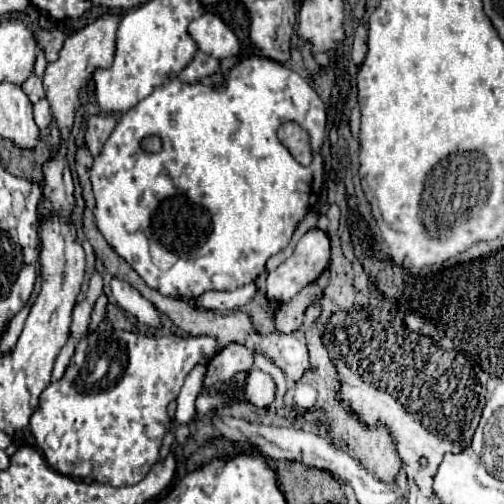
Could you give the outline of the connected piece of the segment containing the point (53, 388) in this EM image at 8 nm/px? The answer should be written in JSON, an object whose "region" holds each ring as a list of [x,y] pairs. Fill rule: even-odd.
{"region":[[[92,332],[78,344],[72,362],[62,380],[52,382],[40,396],[40,408],[30,418],[30,430],[42,448],[48,464],[66,474],[78,478],[92,478],[96,482],[104,482],[110,486],[130,486],[138,484],[150,468],[158,462],[162,438],[170,428],[170,418],[166,414],[166,406],[174,400],[184,384],[186,374],[198,364],[206,364],[216,354],[216,344],[210,336],[162,336],[148,338],[132,332]],[[116,350],[120,354],[120,374],[110,380],[108,376],[100,380],[92,380],[92,372],[96,362],[104,352]],[[54,434],[58,444],[50,446],[46,436]]]}

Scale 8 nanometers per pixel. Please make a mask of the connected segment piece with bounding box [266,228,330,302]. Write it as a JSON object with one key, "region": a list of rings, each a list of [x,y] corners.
{"region":[[[320,228],[308,230],[308,232],[300,238],[300,242],[298,242],[294,254],[292,254],[288,260],[284,260],[274,272],[268,274],[266,280],[267,298],[276,302],[288,302],[288,300],[290,300],[292,296],[296,296],[304,286],[308,286],[310,282],[318,280],[318,276],[328,268],[328,264],[330,264],[330,240],[328,240],[326,232],[322,232]]]}

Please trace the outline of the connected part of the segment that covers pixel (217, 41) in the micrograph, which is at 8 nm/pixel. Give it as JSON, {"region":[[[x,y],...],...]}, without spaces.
{"region":[[[206,12],[190,22],[188,34],[194,38],[202,52],[214,58],[228,58],[240,52],[240,42],[236,34],[216,14]]]}

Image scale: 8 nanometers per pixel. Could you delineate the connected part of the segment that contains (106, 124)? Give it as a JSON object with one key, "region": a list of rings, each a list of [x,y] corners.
{"region":[[[98,114],[90,116],[88,120],[88,130],[86,130],[86,146],[92,152],[92,156],[98,156],[102,152],[104,142],[112,134],[116,126],[116,120],[112,114]]]}

